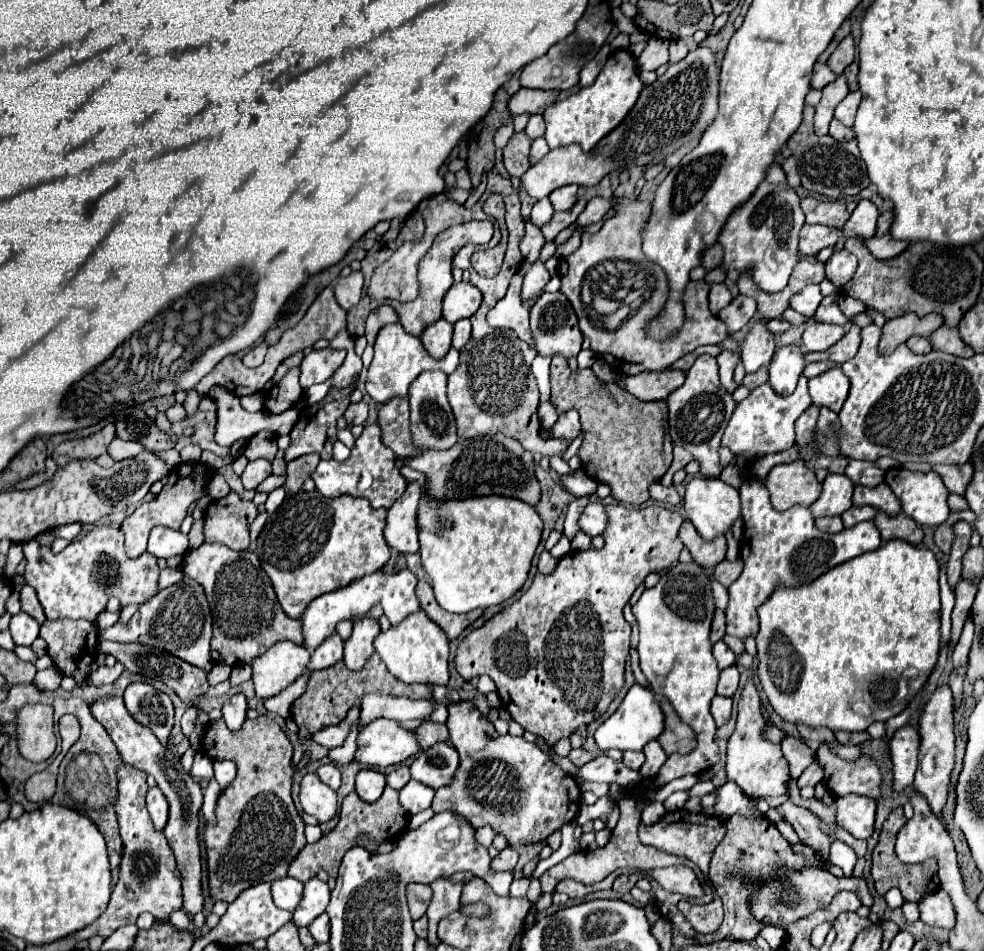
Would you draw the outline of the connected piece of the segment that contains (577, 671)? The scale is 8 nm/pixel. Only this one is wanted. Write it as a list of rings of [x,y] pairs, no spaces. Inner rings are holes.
[[[608,505],[608,529],[604,531],[606,537],[606,545],[600,551],[570,551],[568,555],[564,555],[560,559],[560,563],[556,565],[552,575],[536,575],[530,589],[518,597],[510,607],[502,609],[500,613],[496,613],[490,621],[486,621],[480,629],[474,629],[468,637],[464,637],[464,641],[460,643],[458,651],[456,651],[456,669],[458,673],[468,681],[472,677],[478,677],[482,673],[490,675],[492,681],[496,683],[500,701],[504,705],[504,709],[512,715],[514,721],[518,721],[526,731],[534,733],[534,735],[542,735],[546,739],[548,745],[554,745],[560,737],[568,737],[572,731],[576,731],[580,725],[588,725],[594,719],[598,719],[608,705],[612,703],[612,699],[618,695],[618,691],[624,687],[624,667],[626,667],[626,657],[630,653],[630,625],[624,619],[624,605],[628,603],[630,595],[634,593],[634,589],[644,581],[644,577],[648,573],[654,571],[662,571],[668,565],[672,565],[674,561],[678,561],[678,555],[682,551],[682,541],[678,539],[678,529],[682,525],[682,515],[676,511],[668,511],[664,507],[644,507],[644,509],[628,509],[624,505]]]

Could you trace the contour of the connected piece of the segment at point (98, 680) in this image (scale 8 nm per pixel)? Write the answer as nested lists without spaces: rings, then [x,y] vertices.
[[[118,661],[114,667],[98,667],[94,673],[90,673],[88,677],[88,683],[90,685],[106,685],[106,683],[112,683],[120,677],[120,673],[124,671],[124,665]]]

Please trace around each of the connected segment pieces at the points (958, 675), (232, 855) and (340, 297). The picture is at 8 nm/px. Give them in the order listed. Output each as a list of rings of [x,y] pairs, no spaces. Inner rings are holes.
[[[966,663],[964,666],[953,670],[949,677],[948,685],[950,686],[953,697],[954,697],[954,704],[956,707],[960,706],[960,703],[962,702],[962,699],[964,697],[963,695],[963,681],[965,677],[965,673],[968,667],[968,663]]]
[[[260,717],[256,721],[246,721],[240,731],[230,731],[224,719],[216,719],[208,723],[202,733],[200,749],[210,749],[212,759],[230,759],[238,765],[236,783],[242,781],[242,793],[220,793],[216,805],[218,825],[206,825],[204,843],[208,853],[208,879],[210,879],[210,893],[214,899],[224,899],[232,903],[244,889],[258,885],[258,883],[272,883],[276,879],[286,877],[288,865],[300,853],[300,847],[306,845],[304,837],[304,821],[298,815],[294,801],[290,797],[294,765],[292,765],[292,745],[280,725],[270,717]]]
[[[352,271],[352,275],[340,277],[334,281],[334,295],[336,295],[336,301],[340,303],[340,307],[350,309],[350,307],[358,305],[360,293],[362,293],[362,283],[364,283],[362,271]]]

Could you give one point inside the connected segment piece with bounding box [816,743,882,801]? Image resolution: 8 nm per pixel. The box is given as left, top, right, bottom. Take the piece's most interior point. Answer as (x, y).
(863, 777)

